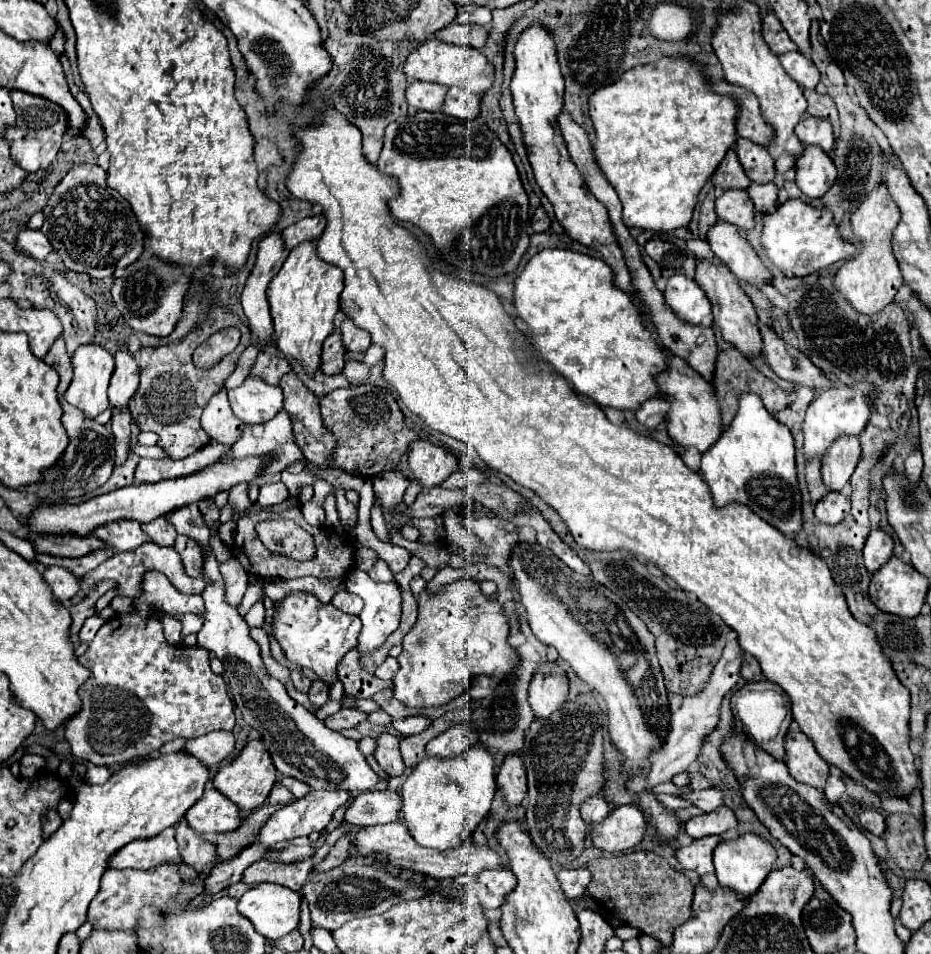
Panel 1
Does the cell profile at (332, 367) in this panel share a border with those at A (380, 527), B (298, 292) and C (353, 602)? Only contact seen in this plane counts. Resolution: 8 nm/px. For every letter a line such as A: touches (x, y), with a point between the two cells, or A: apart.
A: apart
B: touches (322, 348)
C: apart

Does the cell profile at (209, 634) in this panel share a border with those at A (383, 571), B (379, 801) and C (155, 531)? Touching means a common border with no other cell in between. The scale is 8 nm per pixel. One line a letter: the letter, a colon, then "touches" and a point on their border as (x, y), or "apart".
A: apart
B: touches (363, 791)
C: touches (170, 525)

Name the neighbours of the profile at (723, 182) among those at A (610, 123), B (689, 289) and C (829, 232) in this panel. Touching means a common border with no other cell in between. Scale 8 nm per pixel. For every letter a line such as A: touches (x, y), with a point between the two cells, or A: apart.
A: touches (721, 161)
B: apart
C: apart

